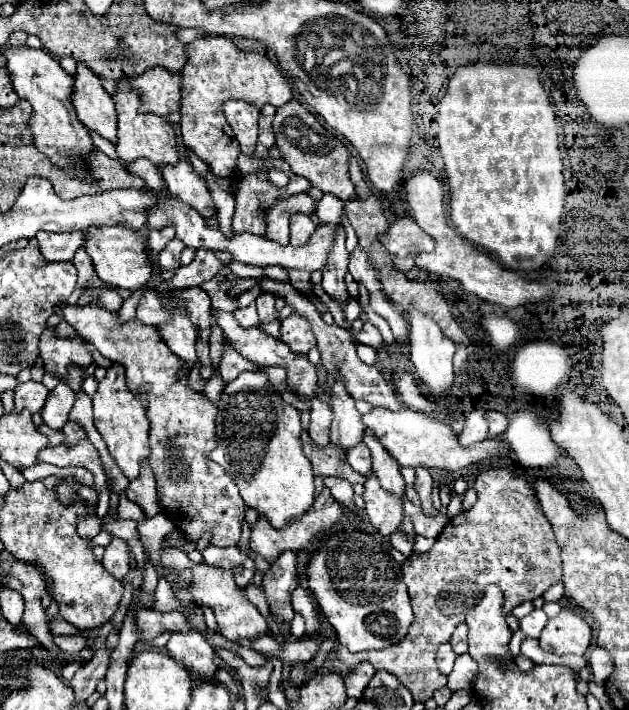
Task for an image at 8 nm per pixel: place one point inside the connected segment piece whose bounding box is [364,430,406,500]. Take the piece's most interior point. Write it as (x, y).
(384, 465)

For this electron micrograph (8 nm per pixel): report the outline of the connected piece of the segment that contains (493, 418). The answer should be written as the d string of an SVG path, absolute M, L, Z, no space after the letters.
M488 410L488 412L486 412L486 420L488 420L488 426L490 426L490 434L492 434L492 438L500 436L500 434L506 430L506 426L508 426L508 418L506 418L506 414L496 412L496 410Z

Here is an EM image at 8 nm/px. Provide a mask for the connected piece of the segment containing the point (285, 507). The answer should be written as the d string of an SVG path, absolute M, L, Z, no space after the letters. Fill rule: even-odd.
M242 372L226 384L216 406L218 446L210 452L210 458L218 462L226 474L234 476L234 484L246 506L266 516L274 528L284 528L308 512L314 504L314 474L310 460L302 452L298 410L272 390L264 374L256 372Z

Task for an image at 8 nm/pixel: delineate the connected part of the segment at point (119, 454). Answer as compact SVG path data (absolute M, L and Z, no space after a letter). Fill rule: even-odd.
M112 364L108 368L106 378L98 384L96 396L92 398L94 406L94 426L104 438L108 452L116 460L118 468L128 480L134 480L140 474L140 462L148 460L150 456L150 440L148 440L148 430L150 422L146 418L146 398L134 396L128 386L126 386L126 376L124 376L124 366Z

